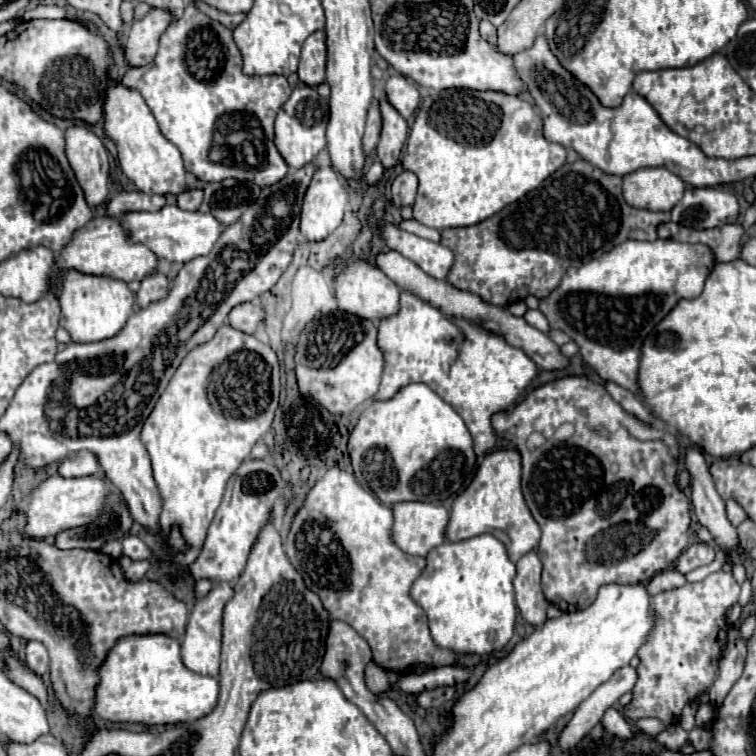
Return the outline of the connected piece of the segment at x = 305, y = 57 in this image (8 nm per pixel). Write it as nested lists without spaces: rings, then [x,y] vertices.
[[[322,30],[310,34],[302,44],[298,76],[300,82],[308,86],[318,86],[324,82],[324,68],[326,68],[326,36]]]

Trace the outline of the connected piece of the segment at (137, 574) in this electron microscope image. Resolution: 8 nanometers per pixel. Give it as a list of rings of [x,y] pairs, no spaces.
[[[122,556],[118,560],[118,563],[120,564],[124,577],[132,582],[141,580],[152,567],[152,563],[149,560],[135,561],[126,556]]]

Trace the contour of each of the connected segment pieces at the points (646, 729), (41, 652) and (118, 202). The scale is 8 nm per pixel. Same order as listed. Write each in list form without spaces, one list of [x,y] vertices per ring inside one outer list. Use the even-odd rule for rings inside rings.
[[[642,718],[642,720],[638,722],[638,730],[644,732],[644,734],[648,734],[648,736],[654,736],[654,734],[666,730],[666,728],[668,728],[668,724],[664,724],[664,722],[656,720],[656,718],[654,718],[654,720],[652,720],[652,718]]]
[[[28,642],[28,646],[26,646],[26,664],[34,674],[44,676],[48,672],[48,652],[46,652],[46,648],[38,642]]]
[[[124,190],[124,192],[110,198],[110,202],[106,204],[106,210],[108,210],[110,216],[118,218],[124,212],[132,212],[132,210],[154,212],[154,210],[160,210],[164,204],[166,204],[164,196],[150,196],[150,194],[144,194],[144,192],[138,192],[138,190],[136,192]]]

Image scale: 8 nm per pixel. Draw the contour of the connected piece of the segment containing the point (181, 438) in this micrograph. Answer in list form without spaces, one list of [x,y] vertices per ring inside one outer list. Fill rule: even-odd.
[[[230,326],[218,328],[216,336],[208,344],[194,348],[182,360],[168,388],[164,390],[152,414],[144,422],[140,438],[148,450],[154,482],[162,498],[162,512],[158,518],[158,534],[156,534],[156,540],[164,550],[164,556],[160,558],[160,562],[178,564],[184,574],[190,572],[190,566],[196,562],[196,558],[202,552],[208,526],[214,518],[214,512],[220,506],[228,478],[238,470],[242,460],[248,458],[256,440],[260,440],[272,426],[272,418],[278,408],[280,366],[278,366],[276,354],[272,356],[268,352],[274,352],[274,350],[268,344],[262,344],[260,340],[256,340],[254,336],[246,336],[244,332],[238,332]],[[172,528],[180,530],[186,542],[184,552],[174,552],[172,546],[168,544],[168,536]]]

